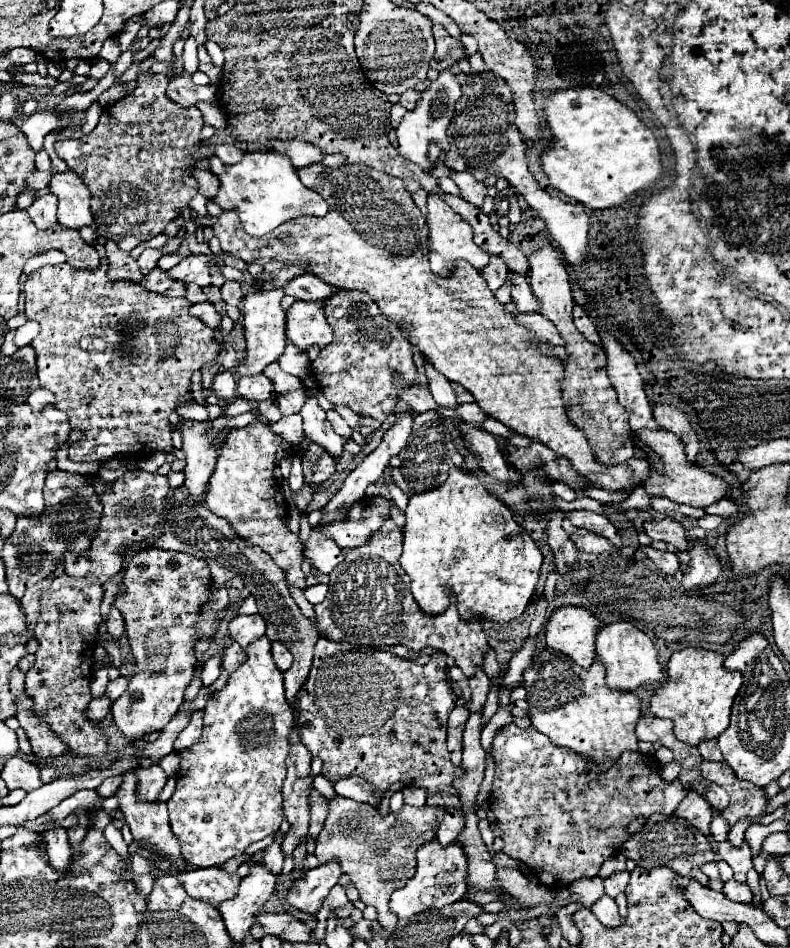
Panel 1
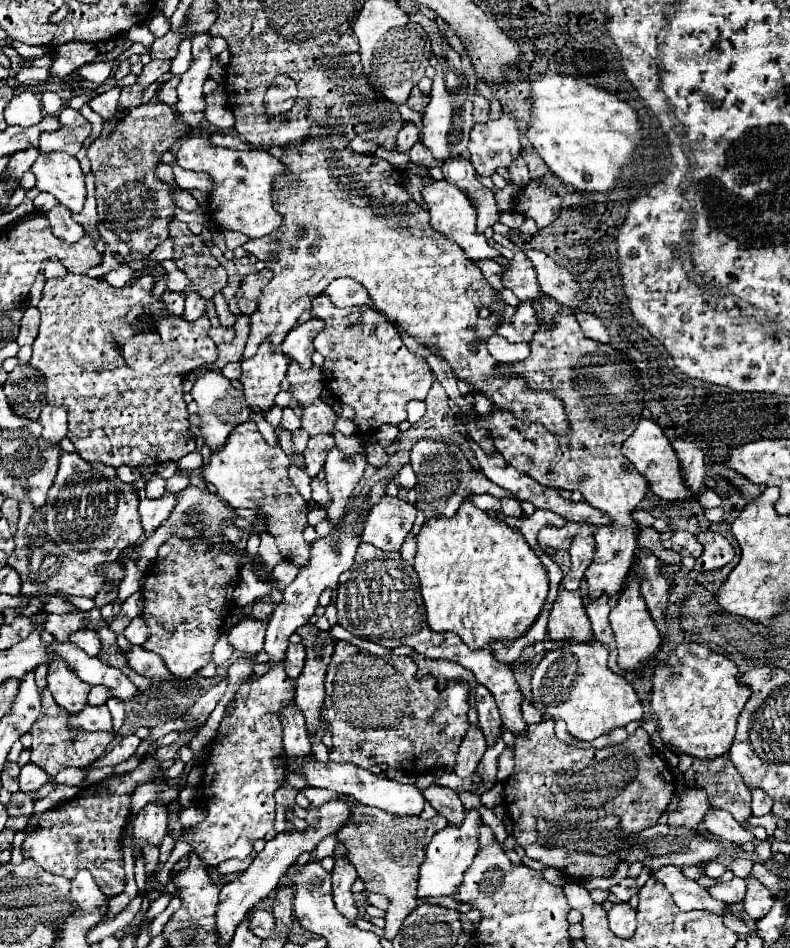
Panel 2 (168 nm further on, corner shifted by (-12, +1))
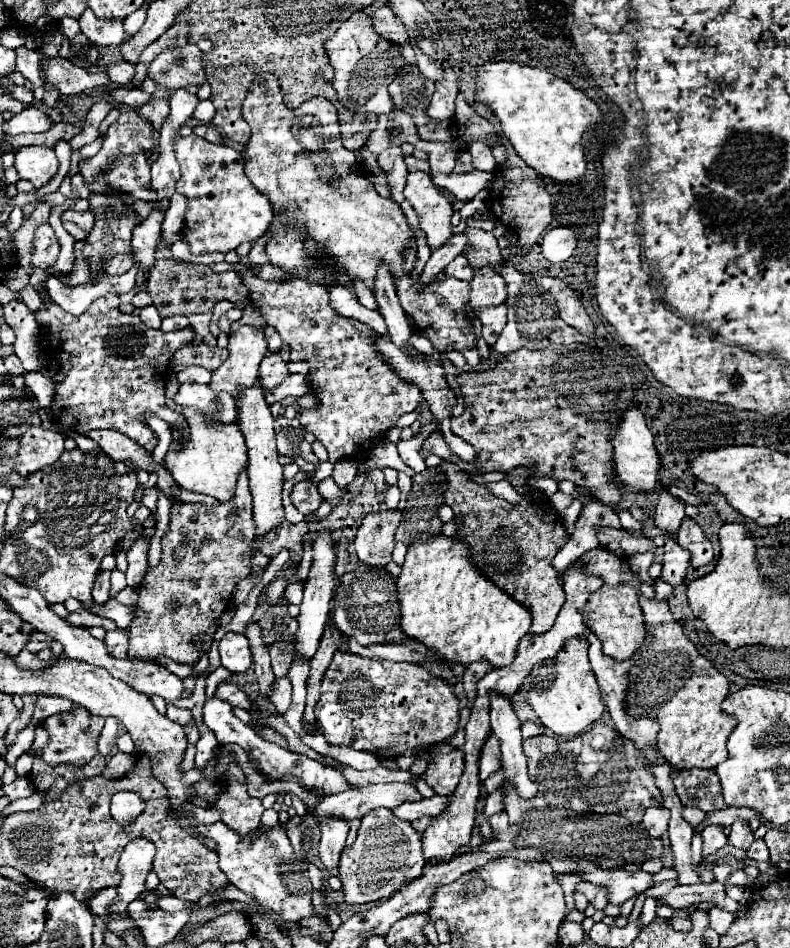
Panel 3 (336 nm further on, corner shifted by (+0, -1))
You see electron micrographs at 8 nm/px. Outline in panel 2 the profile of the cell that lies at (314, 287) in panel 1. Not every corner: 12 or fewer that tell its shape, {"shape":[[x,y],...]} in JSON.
{"shape":[[351,278],[333,280],[325,292],[339,308],[369,306],[363,286]]}

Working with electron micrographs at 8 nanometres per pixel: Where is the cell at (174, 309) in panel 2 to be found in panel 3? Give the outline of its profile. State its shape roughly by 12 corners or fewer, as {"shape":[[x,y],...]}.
{"shape":[[145,306],[139,316],[149,328],[161,326],[157,308]]}

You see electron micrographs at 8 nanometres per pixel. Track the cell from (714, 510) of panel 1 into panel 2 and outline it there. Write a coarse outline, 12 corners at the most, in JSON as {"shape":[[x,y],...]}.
{"shape":[[713,490],[699,496],[703,508],[721,506],[721,498]]}

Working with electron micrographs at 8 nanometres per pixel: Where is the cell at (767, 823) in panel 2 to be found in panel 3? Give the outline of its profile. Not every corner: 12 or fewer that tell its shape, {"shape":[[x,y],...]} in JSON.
{"shape":[[755,840],[747,856],[759,864],[769,862],[763,840]]}

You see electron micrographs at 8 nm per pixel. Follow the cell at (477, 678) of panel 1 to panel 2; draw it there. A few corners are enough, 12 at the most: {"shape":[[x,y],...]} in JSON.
{"shape":[[477,686],[481,732],[487,746],[503,732],[497,704],[485,686]]}

